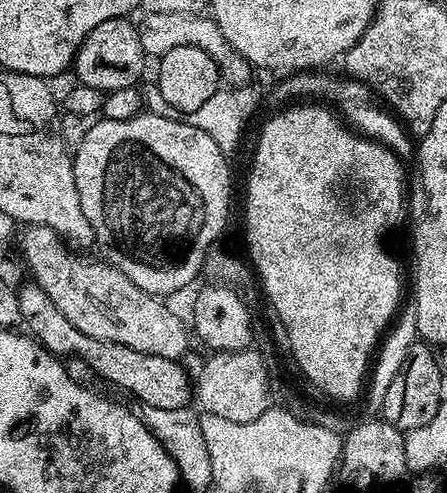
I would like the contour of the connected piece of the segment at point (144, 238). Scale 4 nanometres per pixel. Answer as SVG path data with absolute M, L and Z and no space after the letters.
M143 111L132 119L120 119L119 121L107 121L98 119L87 128L84 135L84 143L73 150L74 174L76 175L76 191L80 191L80 207L92 223L94 239L97 248L102 248L101 256L115 269L120 270L125 277L132 279L136 287L140 287L145 293L151 295L166 295L162 293L178 293L185 285L190 285L198 277L198 272L203 272L208 261L214 240L222 233L226 220L230 217L230 165L228 157L222 153L215 140L206 131L200 131L199 127L190 126L186 120L161 118L149 111Z

